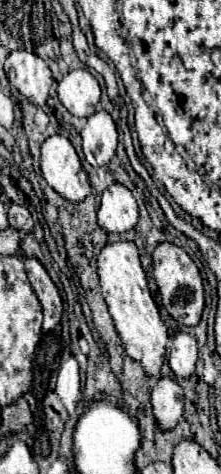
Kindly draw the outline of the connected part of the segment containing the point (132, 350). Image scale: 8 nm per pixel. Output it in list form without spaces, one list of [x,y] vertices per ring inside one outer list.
[[[133,242],[107,244],[97,256],[97,272],[101,294],[109,306],[109,314],[125,352],[143,366],[143,372],[147,376],[159,376],[167,352],[167,326],[159,316],[155,300],[151,298],[147,278],[139,262],[137,246]]]

